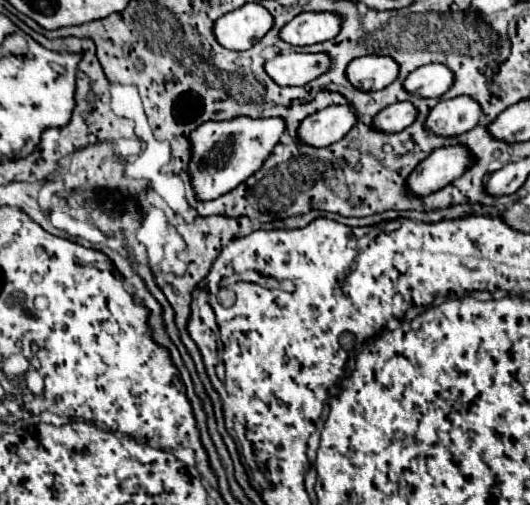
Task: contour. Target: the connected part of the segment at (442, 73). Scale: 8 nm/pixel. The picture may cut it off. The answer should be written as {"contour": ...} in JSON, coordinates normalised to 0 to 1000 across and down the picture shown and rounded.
{"contour":[[[809,125],[764,156],[764,176],[794,192],[832,192],[858,164],[858,145],[836,125]]]}

